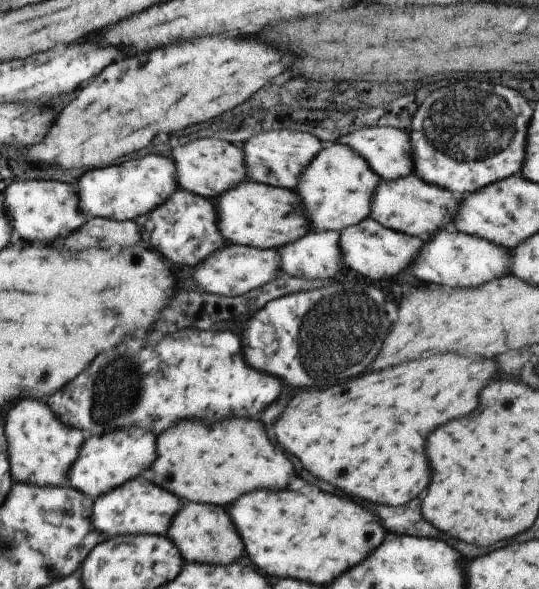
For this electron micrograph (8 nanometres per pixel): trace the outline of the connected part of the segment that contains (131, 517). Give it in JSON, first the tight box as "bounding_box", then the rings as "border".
{"bounding_box":[92,475,182,538],"border":[[[147,475],[131,479],[94,499],[92,525],[106,538],[126,535],[166,535],[174,516],[182,509],[181,500],[153,484]]]}

